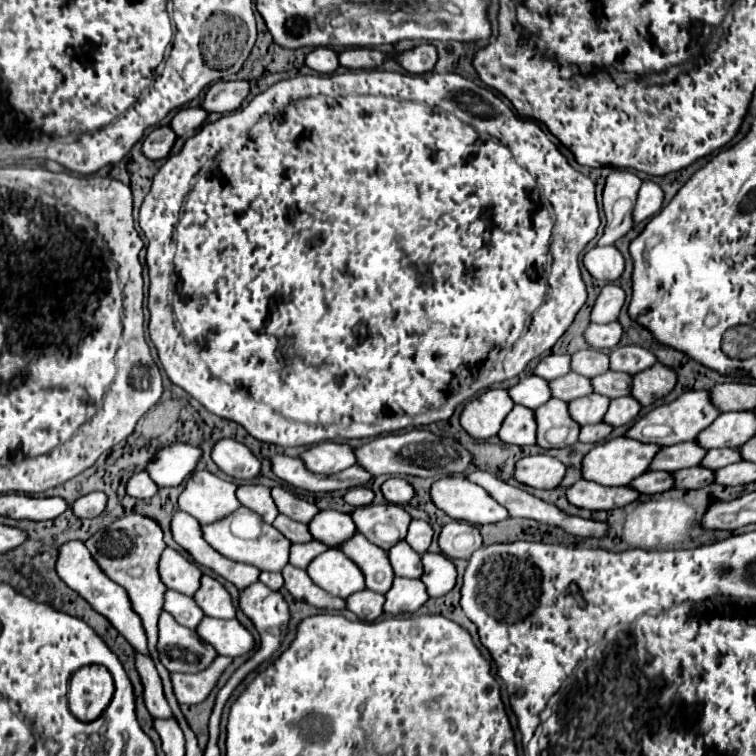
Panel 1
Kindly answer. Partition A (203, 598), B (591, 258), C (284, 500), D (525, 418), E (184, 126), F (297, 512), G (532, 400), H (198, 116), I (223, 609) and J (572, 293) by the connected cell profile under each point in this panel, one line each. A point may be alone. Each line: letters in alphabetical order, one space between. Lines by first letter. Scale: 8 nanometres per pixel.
A I
B
C F
D
E H
G
J

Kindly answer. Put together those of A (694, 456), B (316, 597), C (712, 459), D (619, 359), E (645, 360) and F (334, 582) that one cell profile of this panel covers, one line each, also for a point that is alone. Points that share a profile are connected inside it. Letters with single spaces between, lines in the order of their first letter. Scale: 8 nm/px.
A
B
C
D E
F

